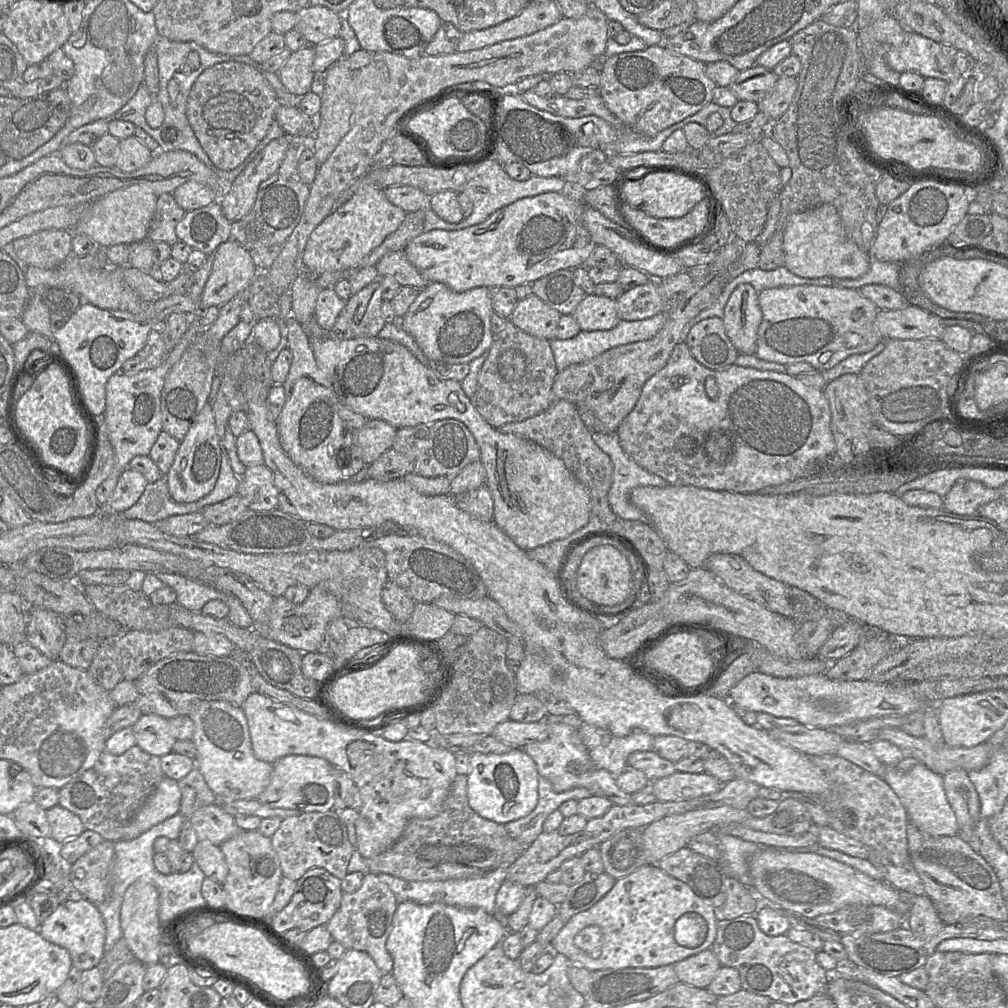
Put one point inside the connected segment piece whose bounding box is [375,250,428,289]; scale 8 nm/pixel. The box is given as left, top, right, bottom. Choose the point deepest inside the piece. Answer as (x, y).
(395, 264)

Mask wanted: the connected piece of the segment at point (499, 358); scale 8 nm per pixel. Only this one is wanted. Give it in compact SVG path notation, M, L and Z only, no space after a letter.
M508 319L504 329L493 335L471 402L484 420L496 429L511 422L521 422L543 412L552 403L551 390L557 372L550 341L522 331Z

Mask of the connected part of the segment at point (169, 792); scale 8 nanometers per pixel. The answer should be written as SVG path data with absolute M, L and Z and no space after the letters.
M164 776L125 828L121 840L137 838L153 826L176 815L180 810L180 801L178 781Z

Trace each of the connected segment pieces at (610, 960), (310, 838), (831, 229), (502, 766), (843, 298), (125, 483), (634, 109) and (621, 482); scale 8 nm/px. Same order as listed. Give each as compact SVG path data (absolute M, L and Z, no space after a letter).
M646 864L630 875L617 879L612 889L596 904L588 910L570 918L553 940L550 950L554 953L565 955L571 964L580 965L590 971L624 968L656 968L676 964L692 955L710 949L716 938L717 922L718 910L699 898L687 884L663 872L657 864Z
M333 810L301 813L283 819L271 842L279 858L282 875L293 881L299 880L312 868L324 868L336 878L344 879L355 849L348 840L347 826Z
M823 204L789 216L783 235L785 267L802 278L856 279L870 268L871 256L849 237L837 209Z
M521 748L503 755L473 753L467 775L467 798L470 808L480 817L505 825L530 814L538 802L536 764Z
M797 285L759 292L762 321L757 332L755 356L784 365L807 362L825 371L852 354L869 352L883 339L875 326L879 308L857 289Z
M127 467L121 472L107 505L100 506L99 513L109 515L124 512L139 500L147 484L141 472Z
M662 44L647 46L641 51L603 58L598 91L607 108L625 126L643 136L653 137L686 117L694 115L712 101L713 91L717 85L707 76L705 65L703 62L671 51Z
M592 432L592 439L610 457L613 465L612 484L608 492L612 511L623 520L647 522L644 513L630 503L631 490L640 486L665 487L668 482L632 460L623 451L616 432Z

